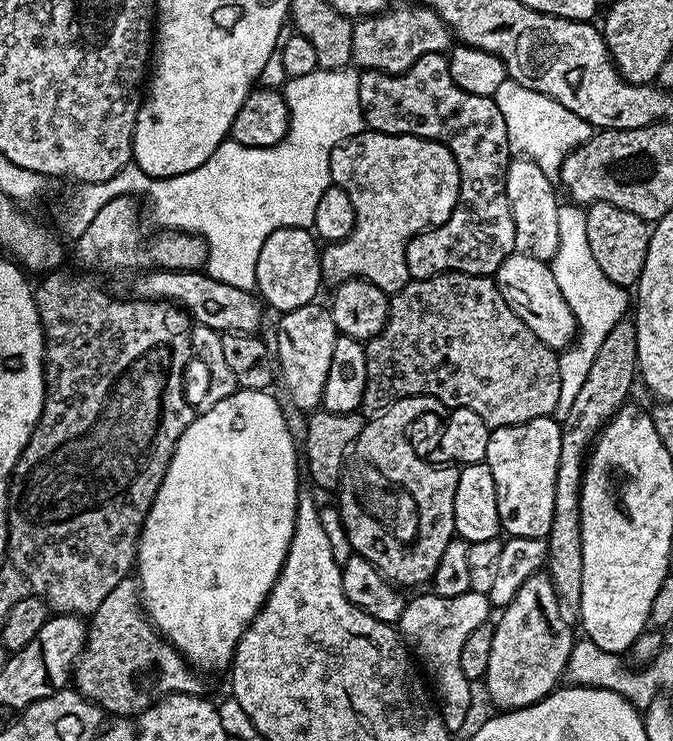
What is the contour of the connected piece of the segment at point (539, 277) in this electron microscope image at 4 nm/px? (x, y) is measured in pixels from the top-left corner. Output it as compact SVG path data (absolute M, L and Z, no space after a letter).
M513 251L502 266L498 266L494 279L502 298L506 298L506 306L510 306L510 310L514 310L514 314L518 314L518 318L522 318L546 346L564 350L575 341L576 319L566 298L562 298L562 290L558 290L558 282L554 282L551 263Z

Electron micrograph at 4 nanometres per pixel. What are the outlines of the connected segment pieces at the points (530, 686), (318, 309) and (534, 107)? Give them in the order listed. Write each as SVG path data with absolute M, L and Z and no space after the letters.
M547 571L536 572L522 586L518 594L499 613L500 621L494 624L494 642L490 646L490 666L486 670L482 684L488 687L488 696L497 704L497 709L511 710L536 704L542 697L548 696L561 683L560 675L565 675L568 659L572 653L574 635L569 621L562 618L558 610L558 594L554 594L552 579Z
M313 302L306 306L298 306L298 310L290 310L279 317L276 324L276 346L274 344L274 360L278 365L278 376L288 387L292 400L301 413L308 414L321 407L320 399L322 390L326 386L326 374L330 370L330 357L334 355L334 342L337 338L337 330L334 326L334 318L327 307L320 302Z
M504 80L494 99L498 110L502 110L502 118L506 118L509 149L525 160L533 160L547 176L559 177L565 158L594 135L592 125L578 118L578 114L570 114L570 110L554 102L554 98L538 94L538 90L526 90L526 86L513 80Z

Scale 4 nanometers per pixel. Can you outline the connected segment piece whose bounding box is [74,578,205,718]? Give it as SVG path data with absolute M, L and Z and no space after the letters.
M135 579L118 582L106 594L102 606L92 612L87 626L84 652L74 669L74 687L105 713L116 718L136 718L159 700L178 694L199 696L205 691L205 677L148 619Z

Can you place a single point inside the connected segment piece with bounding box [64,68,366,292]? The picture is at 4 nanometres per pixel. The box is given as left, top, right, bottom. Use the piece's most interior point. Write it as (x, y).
(238, 197)

